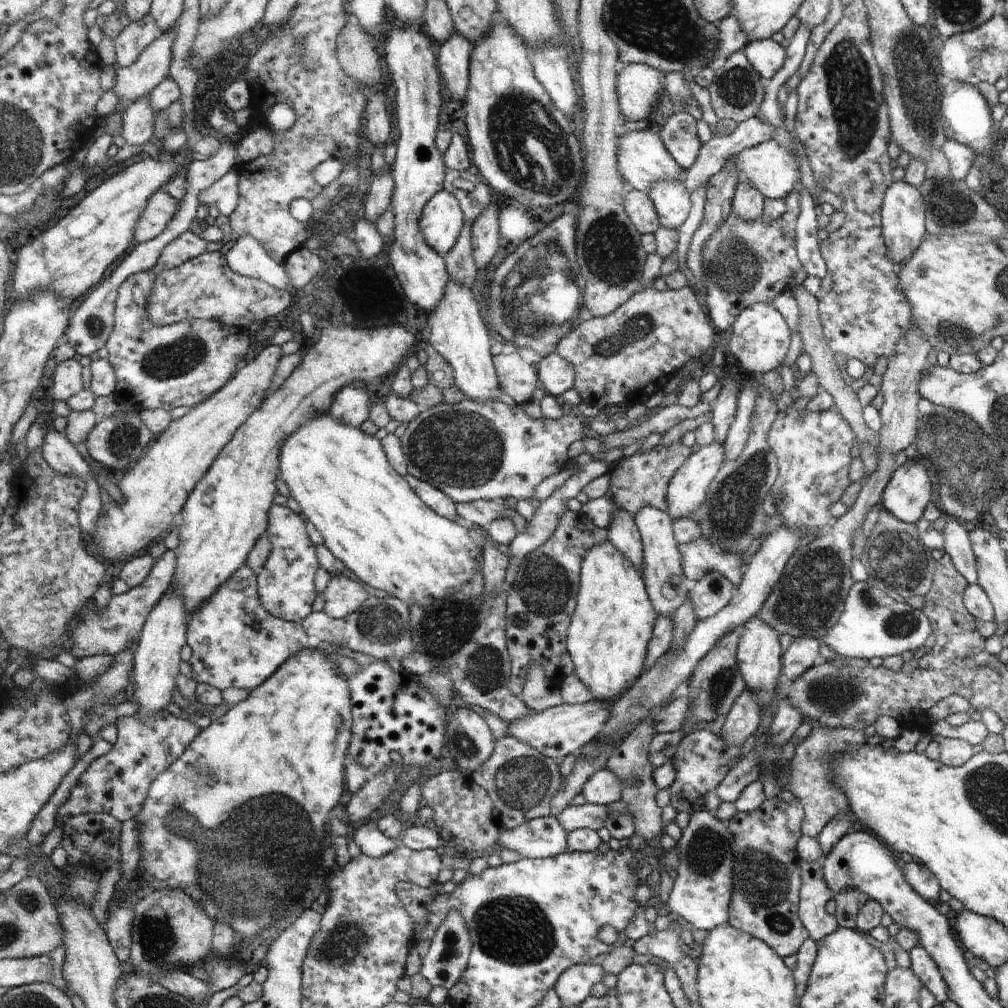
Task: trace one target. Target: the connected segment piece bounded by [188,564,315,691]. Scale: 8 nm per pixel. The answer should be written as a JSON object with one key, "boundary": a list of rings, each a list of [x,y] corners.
{"boundary":[[[245,564],[209,601],[192,613],[188,626],[188,646],[192,649],[192,656],[188,663],[192,669],[192,678],[198,684],[207,683],[219,690],[245,688],[252,691],[265,684],[289,658],[297,656],[303,650],[312,649],[314,643],[315,640],[305,632],[302,623],[287,622],[265,610],[257,574],[249,564]]]}

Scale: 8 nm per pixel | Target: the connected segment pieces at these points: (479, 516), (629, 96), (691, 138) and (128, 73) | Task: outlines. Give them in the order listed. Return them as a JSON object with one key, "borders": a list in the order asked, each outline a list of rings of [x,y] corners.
{"borders":[[[[478,500],[469,503],[457,503],[457,510],[459,515],[484,531],[493,521],[499,520],[499,518],[511,520],[519,533],[525,533],[525,530],[527,530],[527,522],[525,522],[523,515],[501,501]]],[[[627,63],[627,66],[619,74],[617,94],[619,94],[619,106],[625,121],[647,121],[653,115],[653,110],[657,110],[657,105],[660,102],[659,97],[663,92],[668,92],[661,82],[661,74],[658,71],[663,74],[665,79],[665,73],[661,70],[643,63]]],[[[673,113],[667,118],[660,137],[683,170],[691,170],[697,164],[702,142],[697,134],[697,120],[691,114]]],[[[175,31],[163,33],[141,54],[140,60],[135,62],[133,66],[119,66],[114,76],[115,86],[113,90],[120,96],[123,105],[115,113],[123,116],[135,102],[151,95],[151,92],[169,77],[169,68],[171,68],[171,60],[173,60],[173,50],[171,50],[173,40],[175,40]]]]}

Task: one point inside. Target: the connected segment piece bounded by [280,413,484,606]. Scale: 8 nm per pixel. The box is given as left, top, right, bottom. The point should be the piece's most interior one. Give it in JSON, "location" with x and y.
{"location":[375,523]}

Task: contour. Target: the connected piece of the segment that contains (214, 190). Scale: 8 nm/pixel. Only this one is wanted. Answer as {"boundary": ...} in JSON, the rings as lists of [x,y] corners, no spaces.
{"boundary":[[[241,165],[234,167],[213,186],[200,193],[200,204],[213,205],[220,214],[230,217],[240,200]]]}

